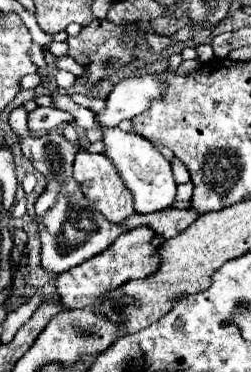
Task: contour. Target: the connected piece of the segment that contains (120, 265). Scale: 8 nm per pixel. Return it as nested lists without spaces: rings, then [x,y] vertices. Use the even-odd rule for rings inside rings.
[[[137,227],[131,229],[127,233],[123,233],[121,237],[117,237],[117,241],[113,241],[113,245],[109,245],[103,253],[87,259],[85,263],[77,265],[75,269],[69,269],[65,273],[59,275],[57,279],[57,293],[63,301],[63,305],[67,309],[81,309],[87,305],[95,305],[97,313],[107,315],[111,321],[117,321],[117,315],[113,313],[113,301],[103,299],[103,295],[115,287],[119,287],[121,283],[129,281],[129,279],[141,279],[151,275],[157,265],[159,265],[159,257],[155,255],[155,247],[151,245],[151,237],[153,237],[153,229],[149,227]]]

